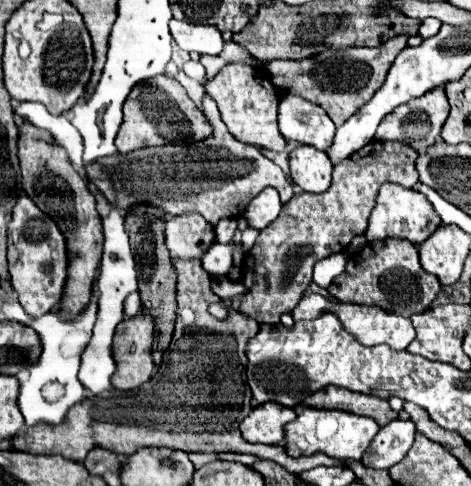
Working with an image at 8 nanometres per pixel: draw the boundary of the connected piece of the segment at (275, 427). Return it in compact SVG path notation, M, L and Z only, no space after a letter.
M266 402L256 408L242 420L242 436L250 442L260 444L284 444L284 426L296 418L292 408L286 408L278 402Z

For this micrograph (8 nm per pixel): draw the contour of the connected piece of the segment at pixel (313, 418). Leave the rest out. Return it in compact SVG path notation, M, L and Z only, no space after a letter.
M306 408L298 418L288 424L286 428L286 448L288 454L298 456L298 454L312 454L312 452L324 452L328 456L346 460L360 460L366 448L370 446L372 438L378 432L378 424L368 418L368 416L358 416L352 412L342 412L342 410L324 410L324 408Z

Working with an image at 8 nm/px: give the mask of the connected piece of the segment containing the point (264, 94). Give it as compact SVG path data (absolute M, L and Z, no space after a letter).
M228 64L222 72L206 82L206 92L216 100L222 120L228 126L228 132L244 144L252 144L266 150L284 150L288 146L286 138L278 130L278 104L280 92L272 86L272 82L260 74L258 68L242 66L242 64Z

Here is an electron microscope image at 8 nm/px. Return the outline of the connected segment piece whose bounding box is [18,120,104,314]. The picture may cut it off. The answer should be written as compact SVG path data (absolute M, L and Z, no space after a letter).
M24 120L18 130L20 130L18 158L20 158L20 170L22 170L22 188L42 212L50 214L56 220L56 224L60 226L60 230L64 230L64 236L68 240L70 268L68 268L68 280L62 296L62 310L64 314L76 314L88 302L92 284L98 278L98 266L102 256L104 234L102 234L102 222L96 210L96 198L88 190L86 180L74 170L66 150L54 142L52 134L32 126L28 120Z

